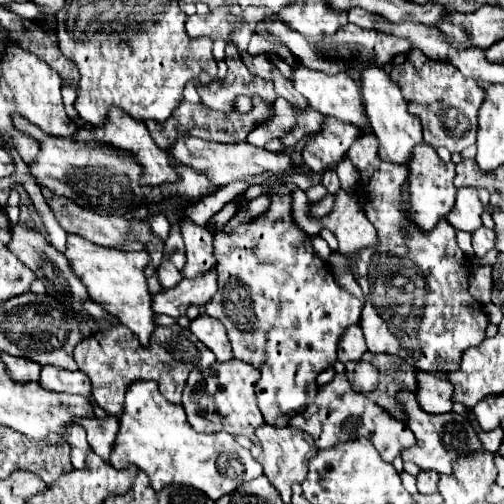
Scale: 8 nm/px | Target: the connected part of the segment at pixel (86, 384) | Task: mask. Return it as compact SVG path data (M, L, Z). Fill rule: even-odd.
M42 367L40 373L40 383L42 387L50 391L60 391L60 393L72 393L72 395L90 395L90 379L88 375L82 375L82 371L64 371L58 367Z

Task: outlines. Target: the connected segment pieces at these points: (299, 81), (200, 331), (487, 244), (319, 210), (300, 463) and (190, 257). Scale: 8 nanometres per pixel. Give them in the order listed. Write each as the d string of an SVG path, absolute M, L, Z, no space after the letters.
M296 59L296 65L292 67L292 81L294 87L308 99L310 107L318 109L325 116L334 116L342 121L346 121L364 129L366 117L362 113L362 96L360 89L346 73L336 73L336 75L326 75L320 71L312 71L306 65L302 65Z
M202 315L190 323L190 331L216 355L218 361L226 361L234 357L226 331L222 323L218 323L218 319Z
M480 227L472 233L472 245L474 245L474 251L476 251L476 257L484 257L494 245L496 245L496 235L492 229L486 229L486 227Z
M326 195L324 199L310 203L310 215L312 217L324 217L332 211L332 207L334 207L334 195Z
M262 425L256 431L256 437L262 443L262 467L266 477L270 479L270 483L276 487L276 491L280 493L284 503L290 503L292 499L292 483L302 483L306 479L306 463L318 453L318 447L314 443L314 439L310 439L310 435L306 435L304 431L298 431L294 427L270 427L270 425Z
M182 223L182 237L186 243L186 267L184 277L194 279L214 269L214 233L208 227L194 223Z

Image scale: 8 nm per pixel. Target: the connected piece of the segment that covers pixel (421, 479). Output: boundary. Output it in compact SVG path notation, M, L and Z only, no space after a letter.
M420 471L418 477L416 477L418 491L426 493L426 495L438 493L438 479L440 479L440 475L434 473L434 471Z

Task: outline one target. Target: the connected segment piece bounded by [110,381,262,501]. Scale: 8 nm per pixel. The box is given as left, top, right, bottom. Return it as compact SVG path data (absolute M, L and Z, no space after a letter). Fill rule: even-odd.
M136 381L126 391L124 413L120 417L120 431L114 441L114 451L110 455L110 463L114 467L136 465L150 477L150 485L154 489L162 489L170 483L190 485L200 489L210 499L220 499L222 495L236 491L238 485L250 481L252 477L262 475L262 469L256 461L240 461L234 463L234 455L250 455L242 445L234 441L228 433L196 433L182 409L182 405L170 403L158 391L154 381ZM234 473L242 473L246 479L234 479Z

